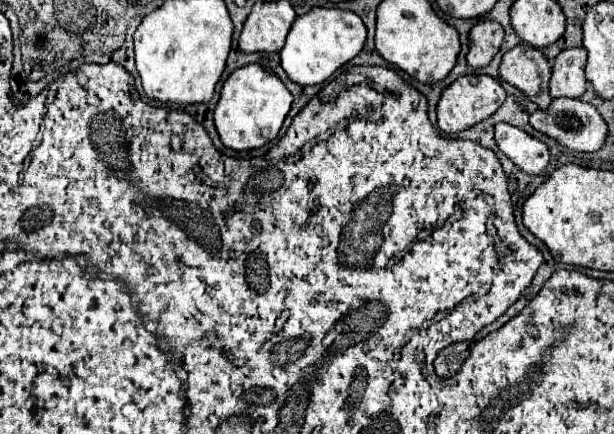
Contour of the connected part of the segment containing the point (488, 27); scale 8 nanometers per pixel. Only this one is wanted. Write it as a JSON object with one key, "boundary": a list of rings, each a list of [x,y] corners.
{"boundary":[[[490,19],[476,23],[468,37],[468,55],[466,55],[468,65],[474,69],[486,67],[498,53],[502,39],[504,39],[504,29],[500,23]]]}

